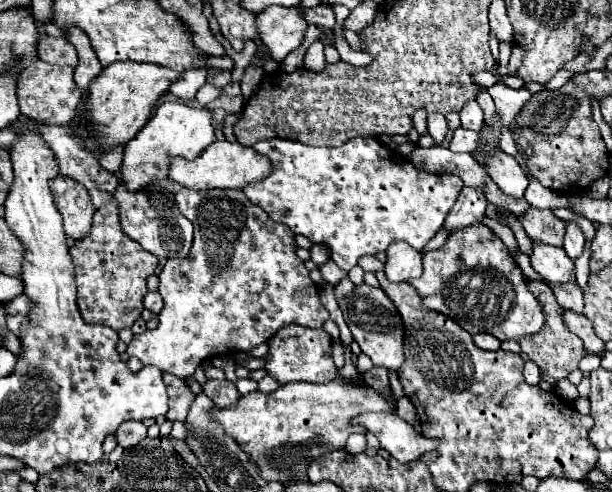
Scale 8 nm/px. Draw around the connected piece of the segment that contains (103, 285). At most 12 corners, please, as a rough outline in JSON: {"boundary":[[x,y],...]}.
{"boundary":[[19,116],[95,206],[69,250],[85,322],[131,328],[159,260],[127,238],[119,180],[69,126]]}

